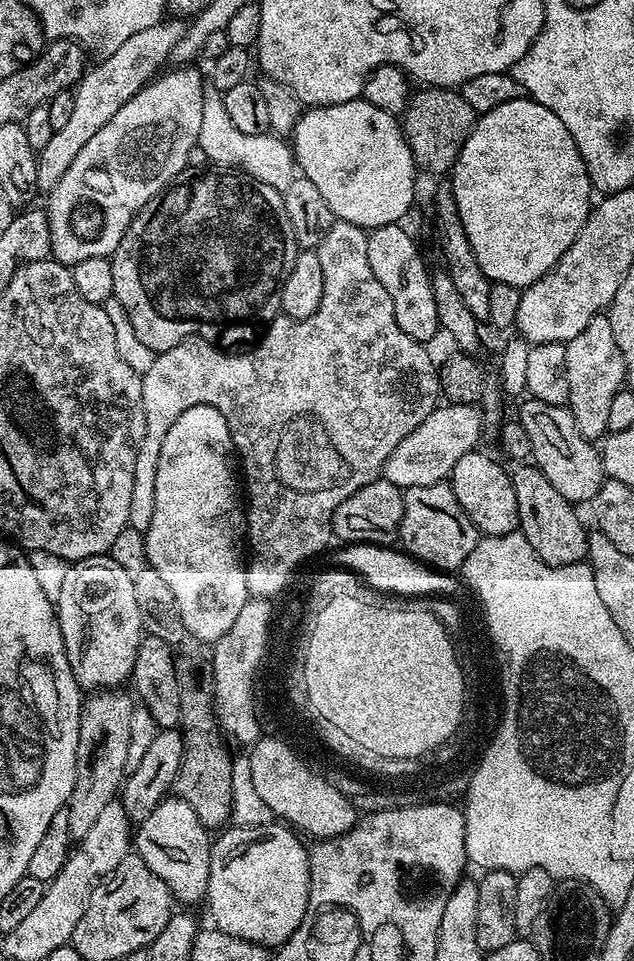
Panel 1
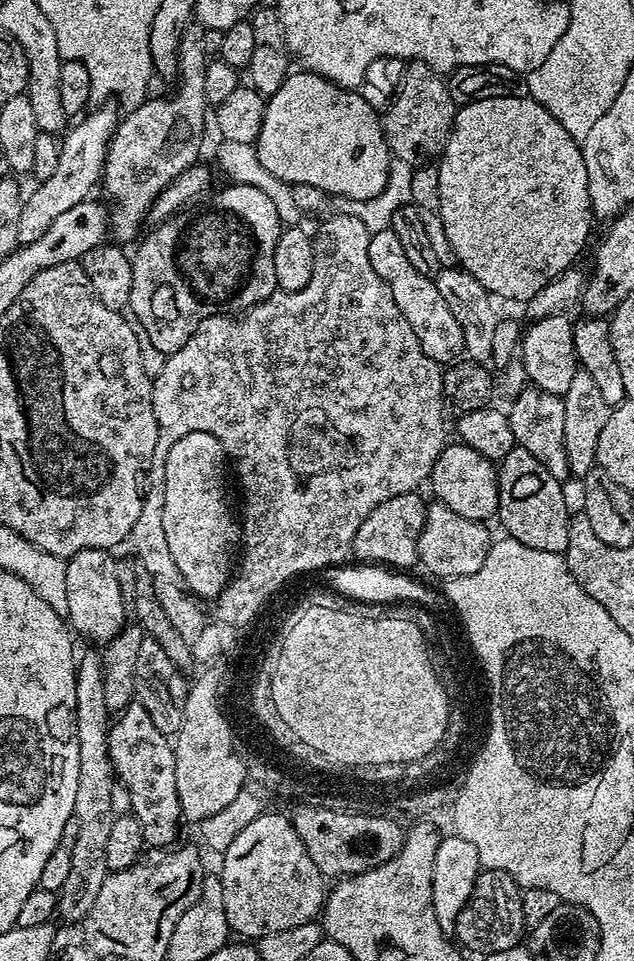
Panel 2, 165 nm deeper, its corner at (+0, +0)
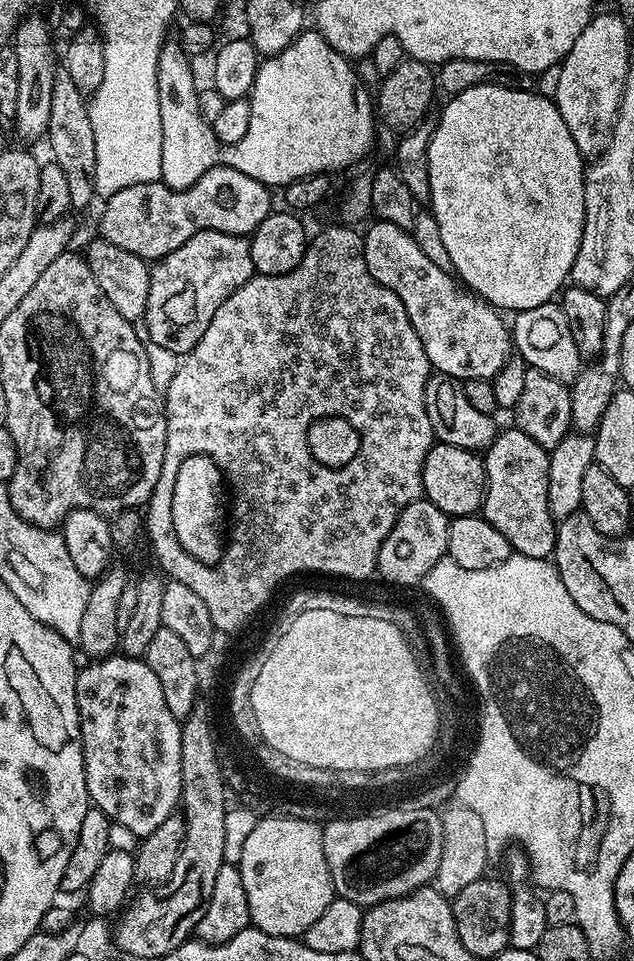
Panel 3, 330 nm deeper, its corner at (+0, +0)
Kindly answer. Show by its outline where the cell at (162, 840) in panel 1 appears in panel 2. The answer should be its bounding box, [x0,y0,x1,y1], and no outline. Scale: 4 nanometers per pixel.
[108,702,182,846]

